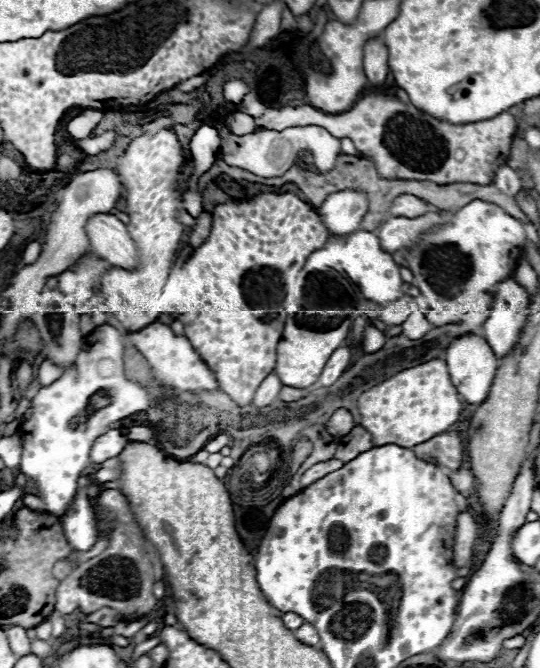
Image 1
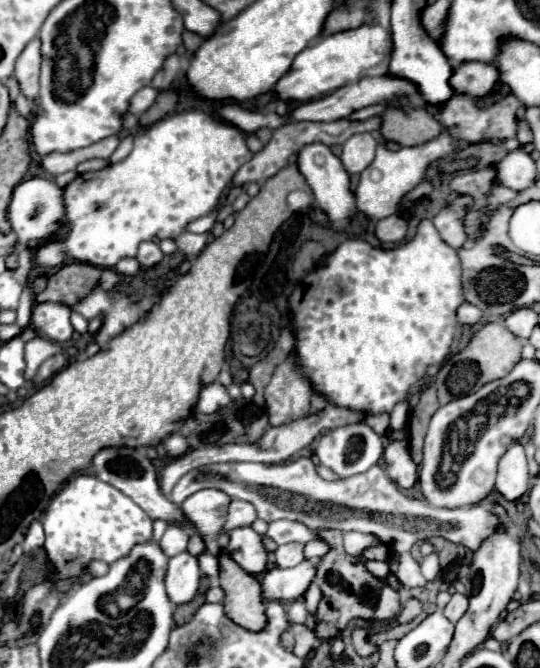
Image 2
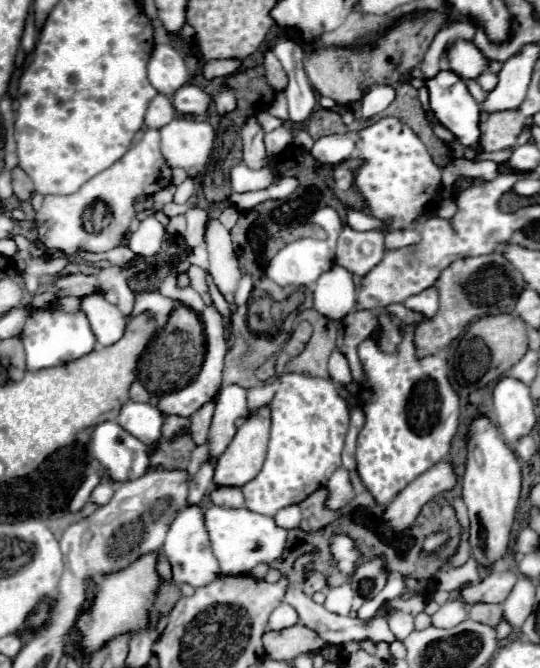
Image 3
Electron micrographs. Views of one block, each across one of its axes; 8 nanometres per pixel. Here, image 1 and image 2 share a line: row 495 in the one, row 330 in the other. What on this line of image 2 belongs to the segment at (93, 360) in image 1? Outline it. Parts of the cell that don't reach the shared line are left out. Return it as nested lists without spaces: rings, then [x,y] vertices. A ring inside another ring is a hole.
[[[42,302],[32,310],[32,324],[40,332],[40,336],[54,342],[68,342],[74,334],[70,322],[70,306],[60,302]]]

